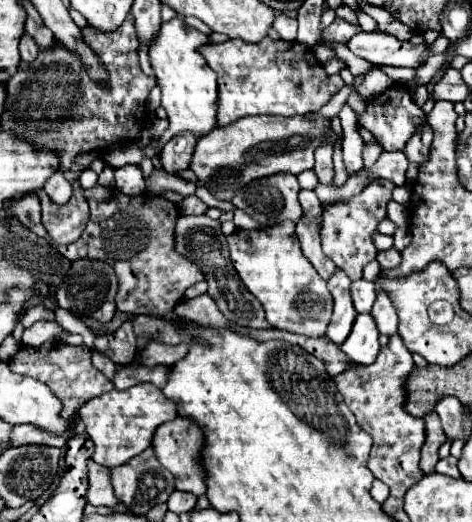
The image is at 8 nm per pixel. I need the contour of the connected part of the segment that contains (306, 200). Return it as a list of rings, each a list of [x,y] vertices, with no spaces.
[[[311,189],[299,191],[299,203],[303,207],[303,215],[295,225],[295,233],[299,237],[303,255],[311,261],[311,265],[317,269],[317,273],[323,279],[329,279],[331,271],[335,271],[335,263],[331,263],[331,259],[323,253],[321,239],[319,239],[319,233],[317,233],[317,225],[323,219],[321,217],[323,207],[317,201],[317,195]]]

